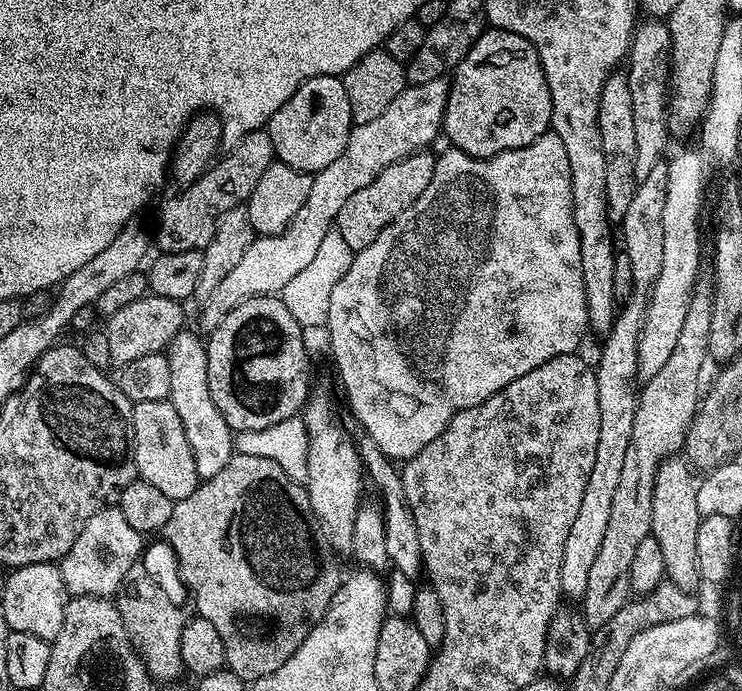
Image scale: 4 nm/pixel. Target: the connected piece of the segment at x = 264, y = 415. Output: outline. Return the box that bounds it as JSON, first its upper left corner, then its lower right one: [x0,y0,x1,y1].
[207,295,308,433]

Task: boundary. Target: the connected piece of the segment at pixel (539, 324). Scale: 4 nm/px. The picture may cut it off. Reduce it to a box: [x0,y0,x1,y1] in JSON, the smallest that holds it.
[326,130,589,462]

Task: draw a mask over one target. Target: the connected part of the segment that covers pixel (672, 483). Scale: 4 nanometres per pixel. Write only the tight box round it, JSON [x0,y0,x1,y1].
[652,454,702,589]

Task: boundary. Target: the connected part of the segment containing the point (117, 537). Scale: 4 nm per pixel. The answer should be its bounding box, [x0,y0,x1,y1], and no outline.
[59,506,143,596]

